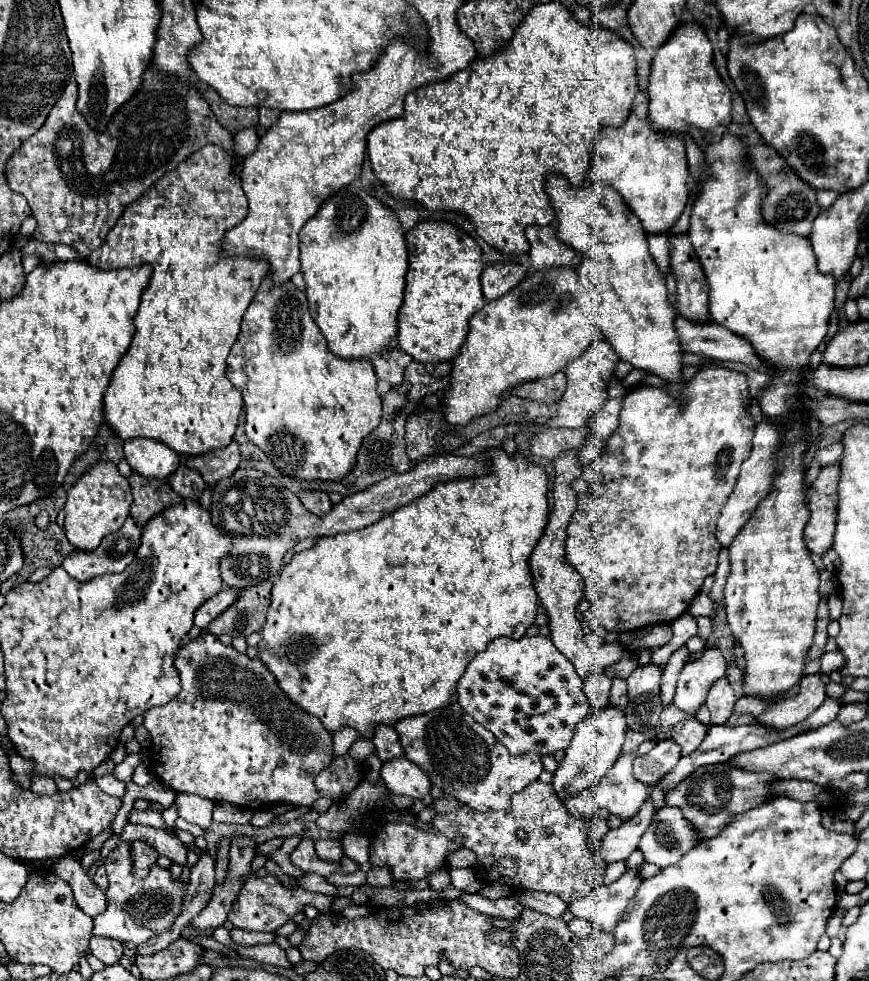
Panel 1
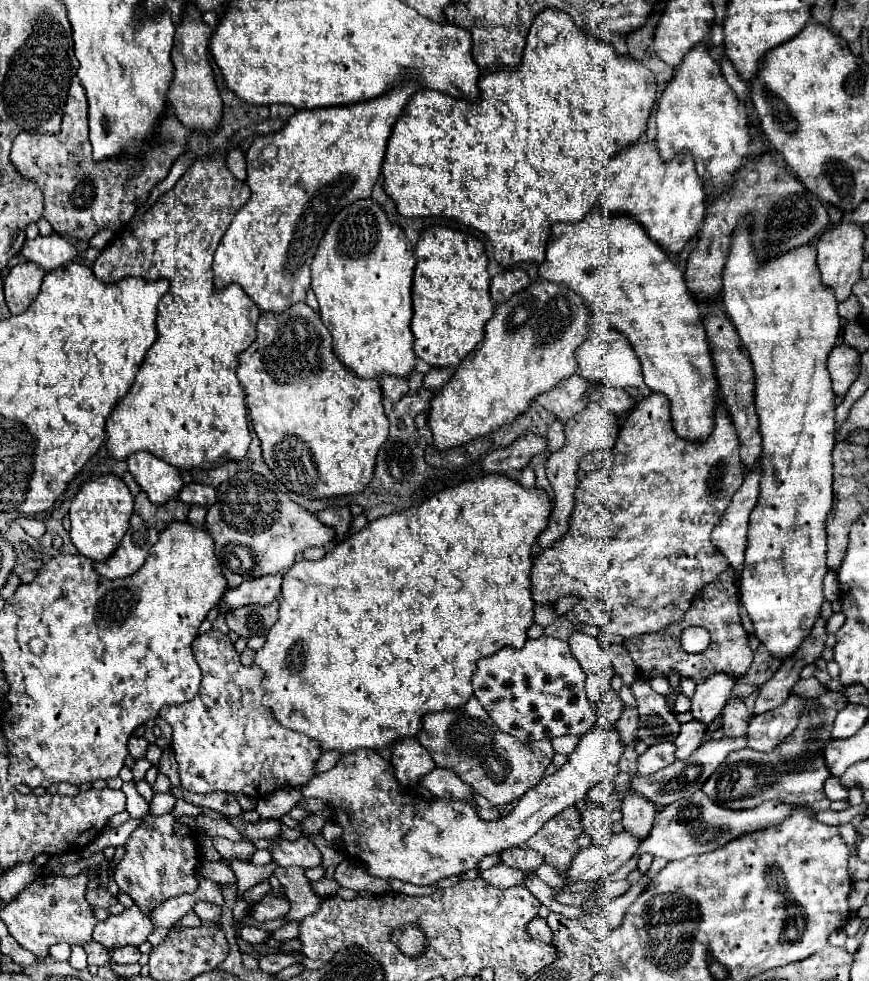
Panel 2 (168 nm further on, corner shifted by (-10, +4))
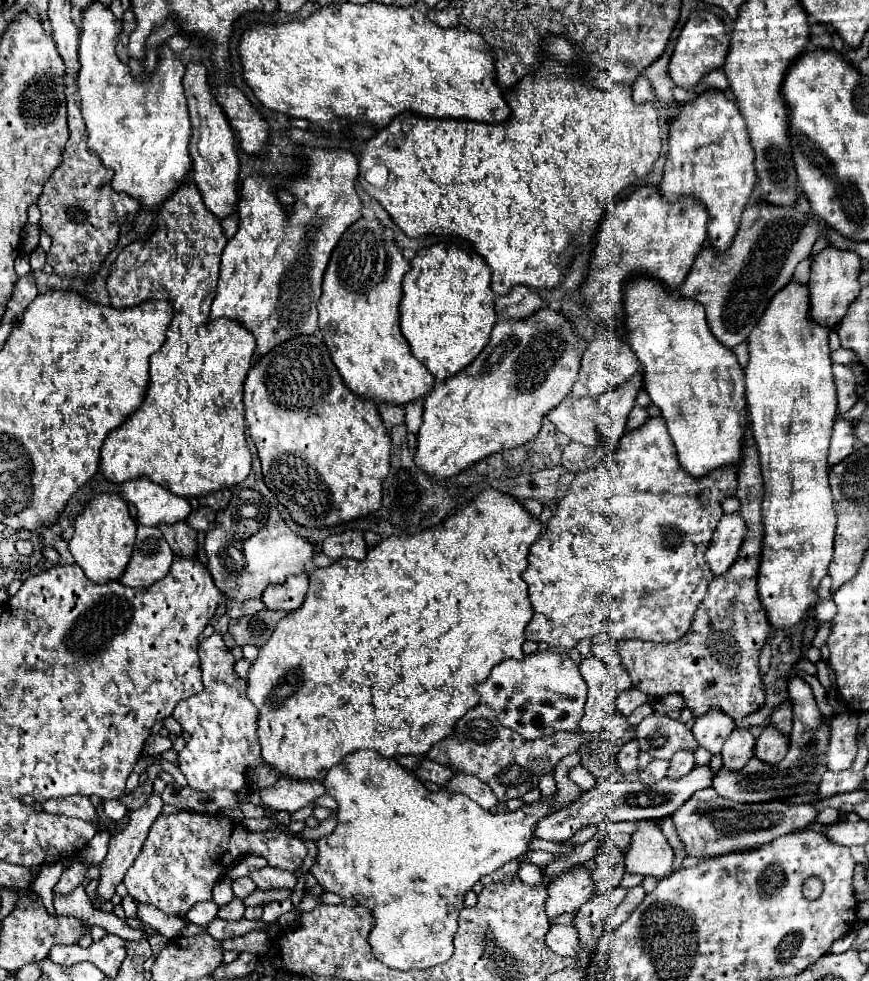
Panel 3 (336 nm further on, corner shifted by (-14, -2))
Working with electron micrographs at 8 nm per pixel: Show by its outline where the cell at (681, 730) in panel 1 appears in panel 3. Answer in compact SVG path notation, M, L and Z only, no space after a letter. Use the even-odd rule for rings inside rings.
M680 750L680 752L674 754L674 758L670 760L668 776L670 776L670 778L682 778L682 776L686 776L692 768L694 768L694 752L692 752L692 750Z

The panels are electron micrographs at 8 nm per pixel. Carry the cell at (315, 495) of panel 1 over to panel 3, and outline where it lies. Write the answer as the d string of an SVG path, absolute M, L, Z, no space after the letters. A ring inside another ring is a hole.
M344 530L344 532L332 534L324 540L322 542L322 552L326 556L330 556L332 560L344 558L344 556L364 560L366 542L364 542L364 536L362 536L360 530Z

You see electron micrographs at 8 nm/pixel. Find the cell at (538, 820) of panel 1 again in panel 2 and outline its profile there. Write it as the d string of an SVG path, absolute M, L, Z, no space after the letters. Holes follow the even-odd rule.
M566 808L558 816L550 818L522 848L532 848L544 854L548 864L570 864L574 852L578 852L576 838L582 834L580 816L574 816L574 808Z

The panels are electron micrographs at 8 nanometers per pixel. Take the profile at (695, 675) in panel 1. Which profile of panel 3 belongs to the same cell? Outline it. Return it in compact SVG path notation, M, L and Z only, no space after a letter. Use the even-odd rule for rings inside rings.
M714 708L710 714L702 714L702 718L696 718L692 726L692 734L698 742L698 746L710 750L710 754L720 754L724 740L728 738L730 730L734 730L734 720L722 710Z

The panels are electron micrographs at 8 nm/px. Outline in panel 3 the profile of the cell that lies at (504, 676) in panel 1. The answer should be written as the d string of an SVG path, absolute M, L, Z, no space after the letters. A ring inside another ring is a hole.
M544 650L522 660L502 660L490 678L478 686L480 702L488 704L502 726L522 734L526 740L552 736L556 732L580 732L578 722L584 714L586 684L578 666L564 654Z

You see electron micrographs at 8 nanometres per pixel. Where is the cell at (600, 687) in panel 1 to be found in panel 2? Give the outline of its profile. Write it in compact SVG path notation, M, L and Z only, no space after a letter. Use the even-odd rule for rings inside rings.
M610 688L610 692L604 696L604 700L600 700L596 704L596 726L602 728L614 728L614 724L618 722L620 714L622 714L622 700L620 696Z

